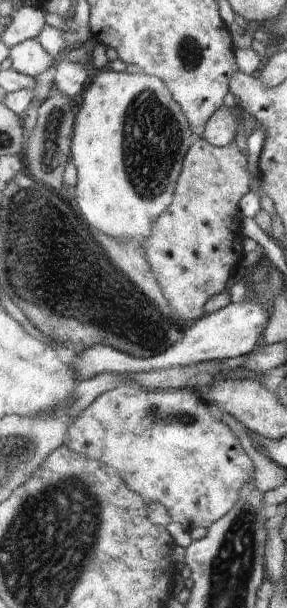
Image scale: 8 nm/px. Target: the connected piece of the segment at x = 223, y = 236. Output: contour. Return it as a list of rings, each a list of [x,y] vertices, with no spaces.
[[[198,137],[190,146],[188,154],[186,154],[186,157],[184,158],[184,163],[180,175],[178,176],[170,205],[162,212],[162,214],[160,214],[160,216],[158,216],[158,218],[156,218],[156,220],[154,220],[150,235],[146,239],[141,240],[150,271],[156,278],[157,284],[159,285],[167,304],[172,309],[177,311],[177,318],[179,321],[198,321],[201,317],[203,317],[203,307],[205,306],[206,302],[212,296],[224,293],[228,280],[230,280],[230,277],[233,276],[233,271],[243,263],[246,254],[244,253],[245,237],[241,232],[241,227],[242,220],[244,220],[245,217],[244,214],[242,214],[242,210],[239,209],[239,203],[242,199],[242,196],[245,196],[249,191],[252,190],[252,181],[252,166],[248,166],[248,154],[246,151],[240,150],[240,146],[236,146],[234,142],[231,145],[224,147],[214,147],[210,143],[205,142],[201,137]]]

